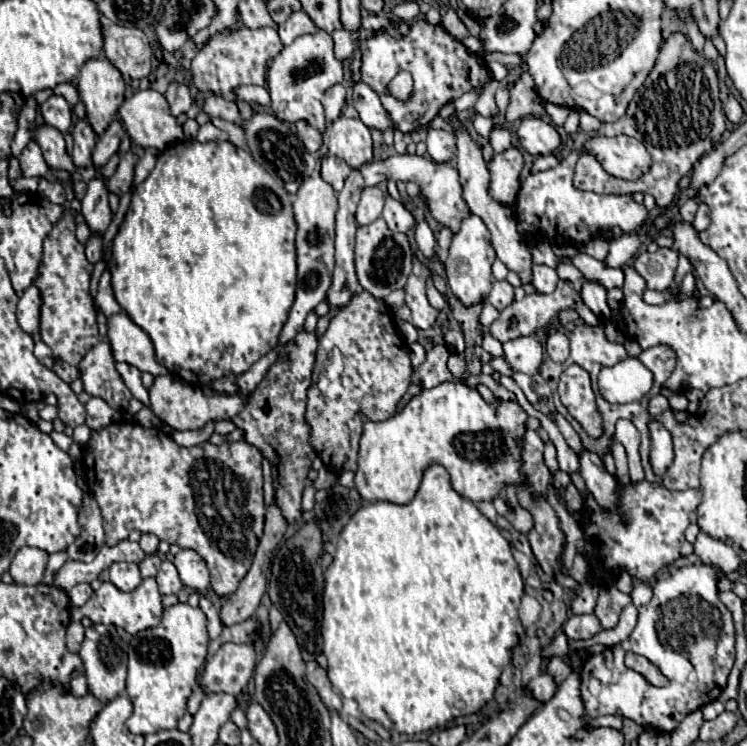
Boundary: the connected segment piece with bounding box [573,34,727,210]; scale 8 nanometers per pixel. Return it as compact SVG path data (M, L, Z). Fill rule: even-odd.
M673 34L661 46L653 70L649 72L643 88L629 104L629 124L621 122L621 132L637 138L649 150L649 172L631 182L613 178L603 170L601 162L597 162L593 154L583 150L577 160L573 184L577 186L577 190L589 190L595 194L651 194L657 206L665 210L677 198L679 180L691 174L695 162L703 154L713 150L721 140L721 134L725 132L725 120L727 116L719 100L719 78L713 64L697 54L683 34Z

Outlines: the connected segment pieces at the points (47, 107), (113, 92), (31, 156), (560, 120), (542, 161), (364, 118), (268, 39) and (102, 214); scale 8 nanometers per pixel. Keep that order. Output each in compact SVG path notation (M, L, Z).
M53 94L39 108L41 108L41 114L49 126L55 126L63 134L71 128L71 110L69 110L69 104L63 96Z
M91 58L79 72L79 96L87 108L87 120L101 134L125 100L125 80L109 58Z
M33 140L23 150L19 162L21 162L21 172L25 178L51 178L51 168L43 160L43 154Z
M543 102L543 108L545 108L545 114L551 118L551 122L555 126L563 126L565 124L565 118L569 114L567 106L557 106L557 104L551 104L551 102Z
M549 154L548 156L539 156L533 162L531 171L533 173L541 172L557 166L559 160L555 155Z
M359 82L359 84L353 86L353 104L359 112L361 122L367 128L375 128L379 132L393 128L393 122L391 122L387 110L381 106L377 94L367 84Z
M237 28L237 30L223 30L209 38L209 42L197 52L197 56L191 60L191 82L201 92L213 92L229 102L237 102L237 108L241 110L241 118L249 118L249 114L255 114L257 108L251 102L245 102L237 98L235 88L247 84L265 86L265 70L269 60L273 60L283 50L283 44L279 40L279 34L275 28Z
M95 176L87 184L87 194L81 200L83 216L89 224L89 228L97 234L103 234L107 226L111 224L111 208L109 208L109 192L105 186L105 180Z

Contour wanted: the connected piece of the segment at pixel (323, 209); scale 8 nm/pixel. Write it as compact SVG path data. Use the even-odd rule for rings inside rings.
M319 174L305 178L293 202L293 214L295 214L295 224L297 224L297 296L289 312L289 318L281 330L281 338L279 338L281 344L293 340L293 334L297 334L297 330L303 330L303 322L307 314L315 310L319 302L325 300L325 292L333 276L335 212L337 212L335 190Z

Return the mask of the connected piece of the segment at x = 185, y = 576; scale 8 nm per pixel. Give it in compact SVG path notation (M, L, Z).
M181 550L173 564L179 570L181 582L197 592L205 592L209 588L209 570L205 560L195 550Z

